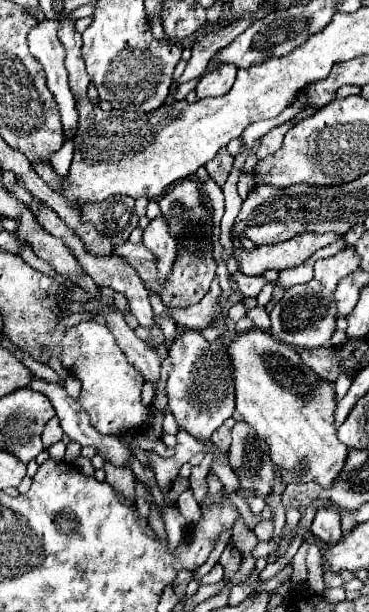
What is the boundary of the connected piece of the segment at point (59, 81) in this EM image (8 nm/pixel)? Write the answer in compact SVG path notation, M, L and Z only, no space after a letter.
M43 19L29 31L29 51L45 69L47 85L55 95L55 101L61 109L61 123L65 135L77 129L77 109L75 97L69 89L67 69L65 69L65 49L57 37L59 21L57 19Z

